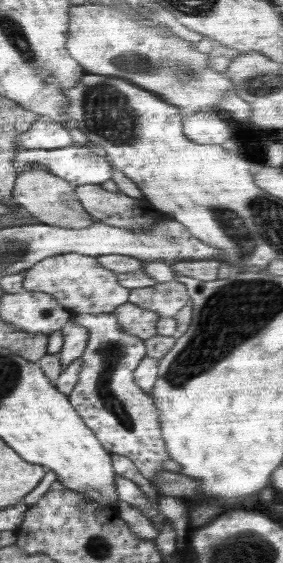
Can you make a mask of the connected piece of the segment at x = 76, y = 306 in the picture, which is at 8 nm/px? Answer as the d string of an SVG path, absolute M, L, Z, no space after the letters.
M76 253L51 256L37 262L22 275L24 290L51 294L65 309L69 309L72 313L112 313L117 306L122 306L129 299L130 289L120 286L116 273L100 266L100 262L96 262L94 256Z

